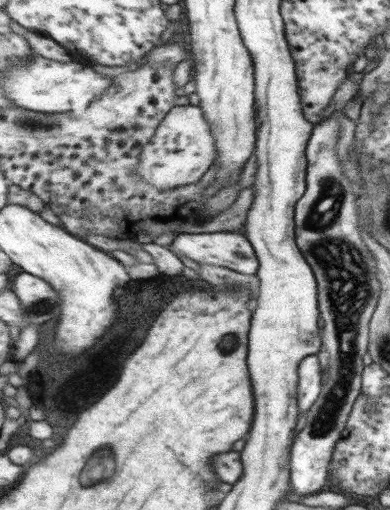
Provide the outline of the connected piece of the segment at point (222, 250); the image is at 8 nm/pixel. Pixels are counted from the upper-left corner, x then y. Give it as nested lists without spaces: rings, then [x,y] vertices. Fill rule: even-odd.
[[[231,231],[214,233],[183,232],[183,235],[176,236],[167,247],[176,256],[184,255],[197,263],[223,266],[245,275],[257,275],[258,268],[261,267],[253,245],[251,245],[250,240],[241,233]]]

